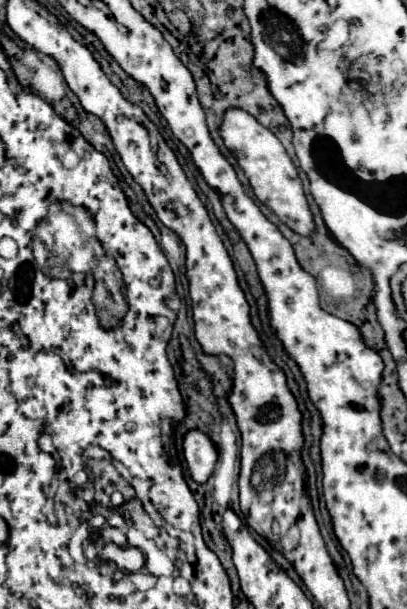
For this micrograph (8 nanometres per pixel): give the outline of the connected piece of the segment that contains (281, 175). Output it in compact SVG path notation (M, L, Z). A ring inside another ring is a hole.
M240 108L226 110L222 126L220 126L220 136L224 138L226 148L236 156L238 164L242 166L246 178L252 184L256 198L262 204L266 204L290 230L294 230L300 236L312 236L314 234L314 214L302 190L298 170L292 164L280 140L268 128L264 128L256 118L252 118L248 112Z

